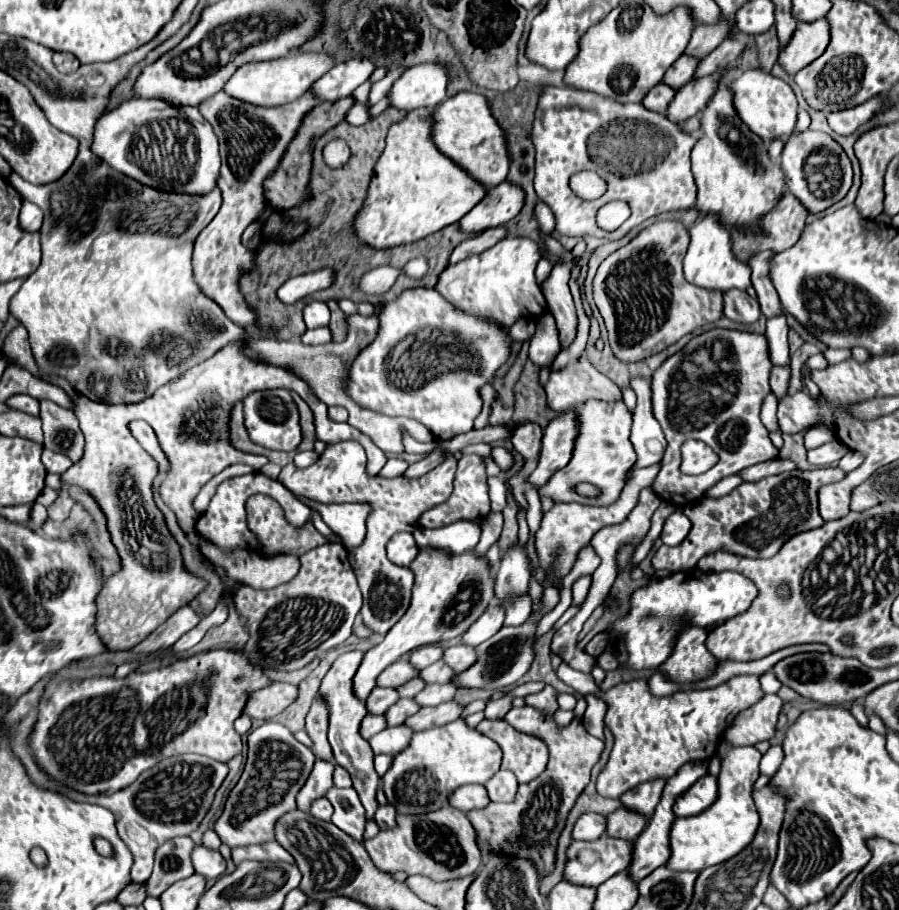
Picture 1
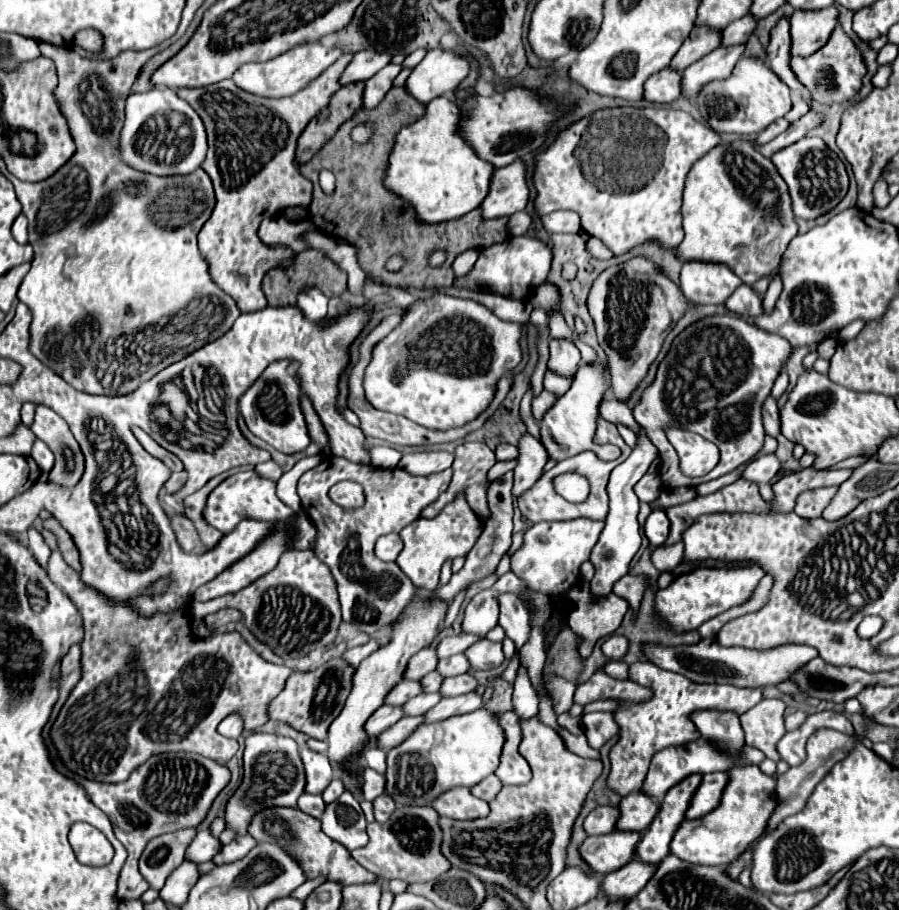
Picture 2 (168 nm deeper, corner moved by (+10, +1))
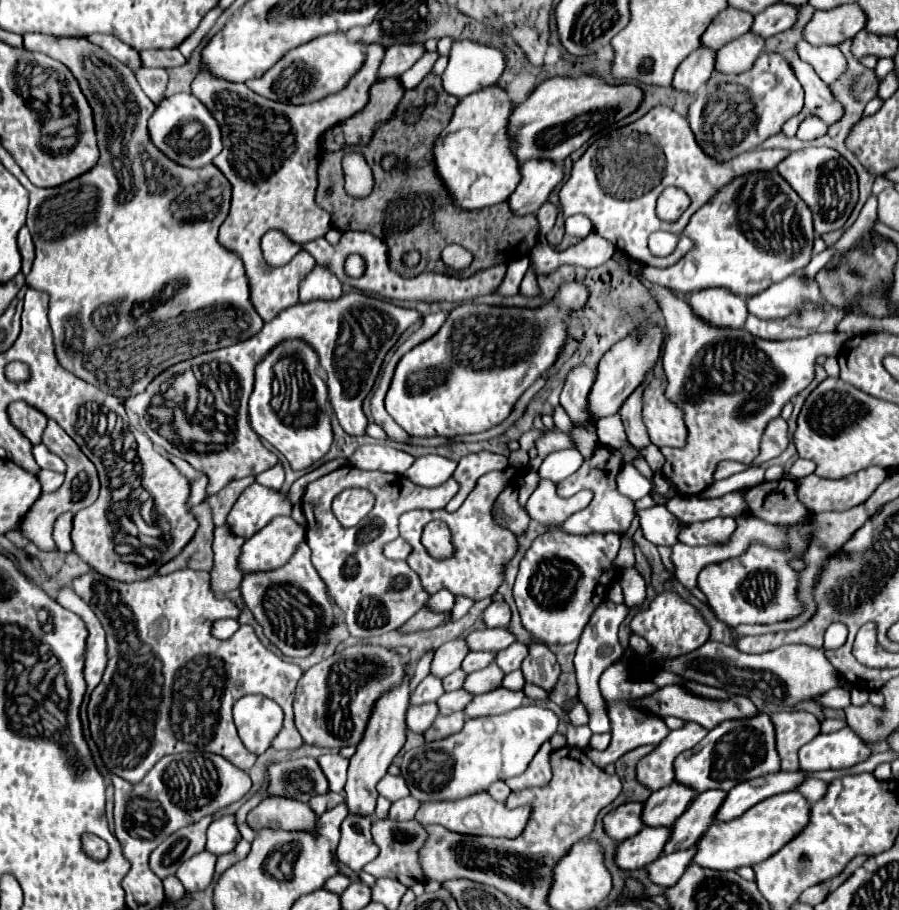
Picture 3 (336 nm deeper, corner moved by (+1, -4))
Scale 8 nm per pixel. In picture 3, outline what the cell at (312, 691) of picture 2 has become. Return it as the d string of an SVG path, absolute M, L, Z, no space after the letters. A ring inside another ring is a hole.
M375 644L349 646L309 668L295 690L295 726L303 740L319 748L357 746L363 738L375 702L397 688L407 666L395 650Z

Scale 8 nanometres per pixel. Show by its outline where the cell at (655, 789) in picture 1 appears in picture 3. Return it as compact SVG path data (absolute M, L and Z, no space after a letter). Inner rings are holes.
M759 712L751 718L721 722L707 732L701 750L679 754L675 760L675 780L691 786L695 792L705 792L711 788L727 792L739 782L773 774L779 768L779 754L775 750L775 726L769 714Z

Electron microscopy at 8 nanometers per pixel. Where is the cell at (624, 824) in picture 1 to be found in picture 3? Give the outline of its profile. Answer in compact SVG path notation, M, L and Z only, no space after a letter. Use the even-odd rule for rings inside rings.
M673 782L663 790L655 790L645 802L643 822L647 826L673 826L695 796L695 790L679 782Z

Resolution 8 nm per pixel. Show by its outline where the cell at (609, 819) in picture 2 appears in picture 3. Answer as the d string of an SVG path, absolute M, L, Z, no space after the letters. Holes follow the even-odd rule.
M643 802L623 804L615 810L611 810L603 818L603 824L605 824L605 832L617 842L639 834L641 828L645 826L643 824Z

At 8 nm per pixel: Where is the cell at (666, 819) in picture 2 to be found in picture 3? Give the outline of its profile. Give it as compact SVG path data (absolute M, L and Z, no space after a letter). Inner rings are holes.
M707 790L691 802L691 810L683 814L673 826L671 840L665 846L665 854L677 852L677 850L687 850L699 842L699 838L705 834L705 830L711 826L715 820L717 810L721 808L727 792L723 790Z

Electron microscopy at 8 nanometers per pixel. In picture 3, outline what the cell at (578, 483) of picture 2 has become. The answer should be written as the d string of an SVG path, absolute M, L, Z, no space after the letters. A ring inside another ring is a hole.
M541 480L537 490L527 500L527 512L543 528L559 528L565 518L569 518L577 510L583 510L591 502L591 498L593 494L589 490L581 490L567 499L559 498L555 494L553 482Z

